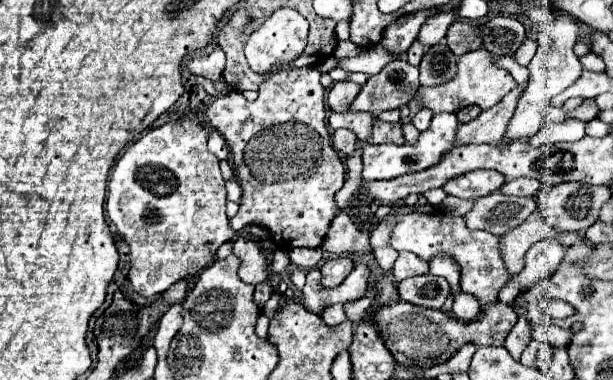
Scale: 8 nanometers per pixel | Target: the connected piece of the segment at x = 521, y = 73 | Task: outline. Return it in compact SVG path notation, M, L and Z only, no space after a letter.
M502 56L502 58L494 58L494 60L498 66L506 68L516 82L528 82L528 68L520 66L512 56Z

